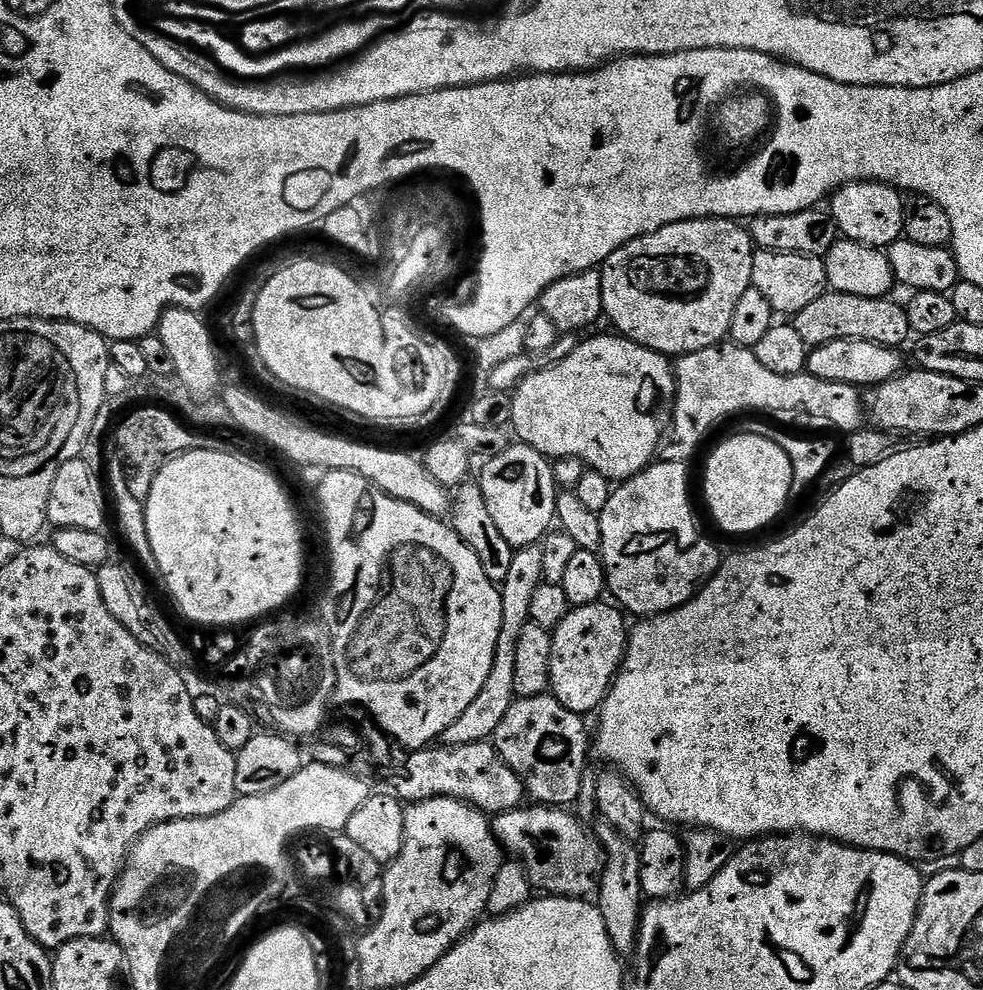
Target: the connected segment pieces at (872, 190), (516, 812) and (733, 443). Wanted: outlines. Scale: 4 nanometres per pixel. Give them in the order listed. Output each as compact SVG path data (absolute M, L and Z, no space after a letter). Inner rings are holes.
M857 182L836 189L830 215L843 239L884 250L904 235L904 202L905 197L886 184Z
M519 806L502 812L491 821L492 833L500 841L500 847L505 853L513 852L515 859L524 867L528 881L533 889L549 896L575 896L588 898L597 891L600 883L600 874L604 866L604 849L600 847L599 840L580 820L575 820L570 811L563 807L532 806L526 808Z
M744 432L741 436L732 436L722 441L708 456L708 465L704 468L704 500L717 526L724 532L756 532L774 523L780 511L787 506L788 495L792 491L792 463L786 450L782 450L782 446L778 446L771 435L759 436L756 432Z

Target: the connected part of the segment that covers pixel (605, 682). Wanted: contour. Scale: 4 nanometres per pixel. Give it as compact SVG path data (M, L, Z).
M604 603L569 607L566 618L552 632L548 687L566 710L579 714L595 713L604 703L628 647L630 628L624 625L625 613Z

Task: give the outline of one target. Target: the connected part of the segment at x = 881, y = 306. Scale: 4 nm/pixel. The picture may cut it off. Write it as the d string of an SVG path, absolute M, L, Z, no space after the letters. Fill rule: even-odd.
M831 290L814 298L810 306L804 307L799 314L791 317L790 323L794 330L798 330L798 338L802 338L802 342L806 342L809 349L822 346L826 342L865 340L900 350L908 336L913 335L908 321L908 310L903 303L895 304L892 298L858 298L858 294L842 294Z

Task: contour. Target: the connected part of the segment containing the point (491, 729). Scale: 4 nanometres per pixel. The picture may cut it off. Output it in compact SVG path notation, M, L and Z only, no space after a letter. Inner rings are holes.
M531 544L525 548L513 551L509 573L500 585L502 598L502 630L499 631L498 646L495 648L494 665L491 666L490 675L486 683L474 698L465 714L451 724L441 736L441 743L447 746L468 745L468 743L484 742L493 737L500 726L500 722L516 699L514 690L515 651L518 637L529 621L531 599L537 586L542 583L542 562L546 559L540 544Z

